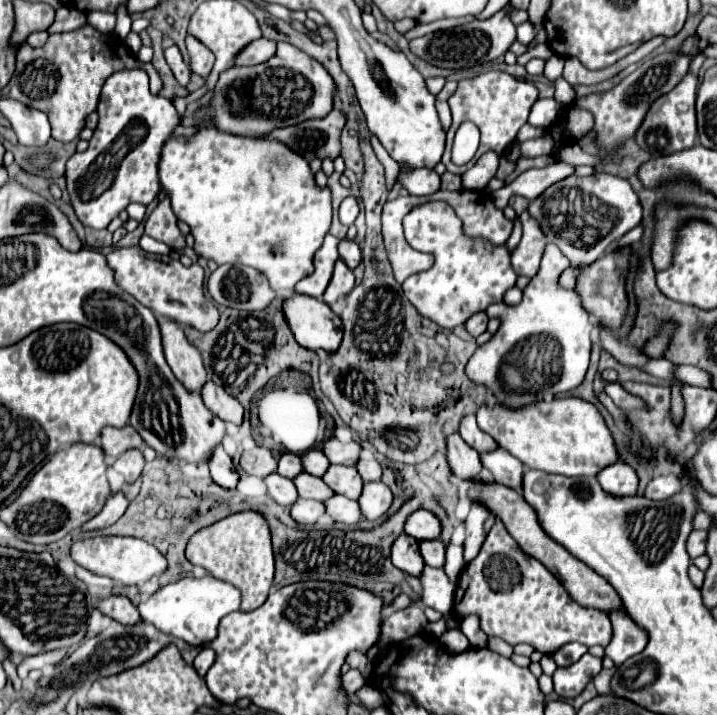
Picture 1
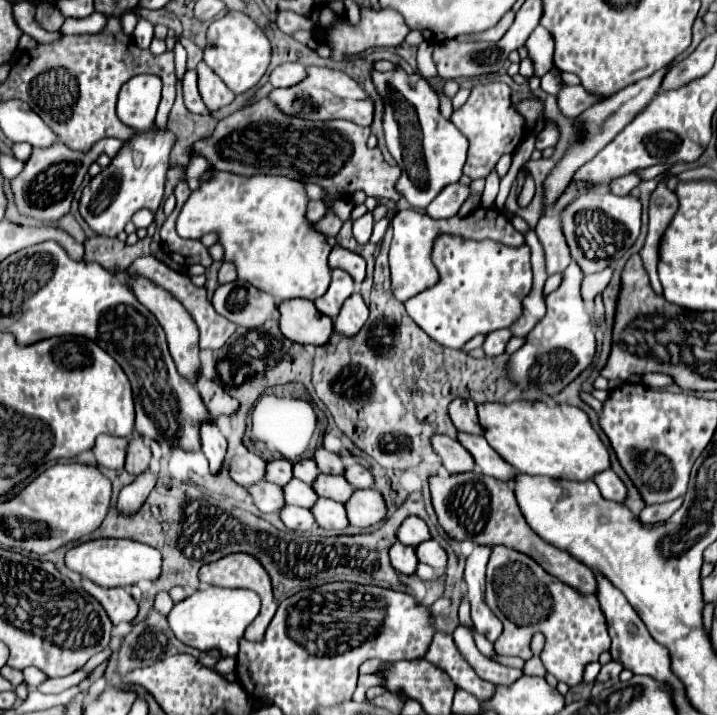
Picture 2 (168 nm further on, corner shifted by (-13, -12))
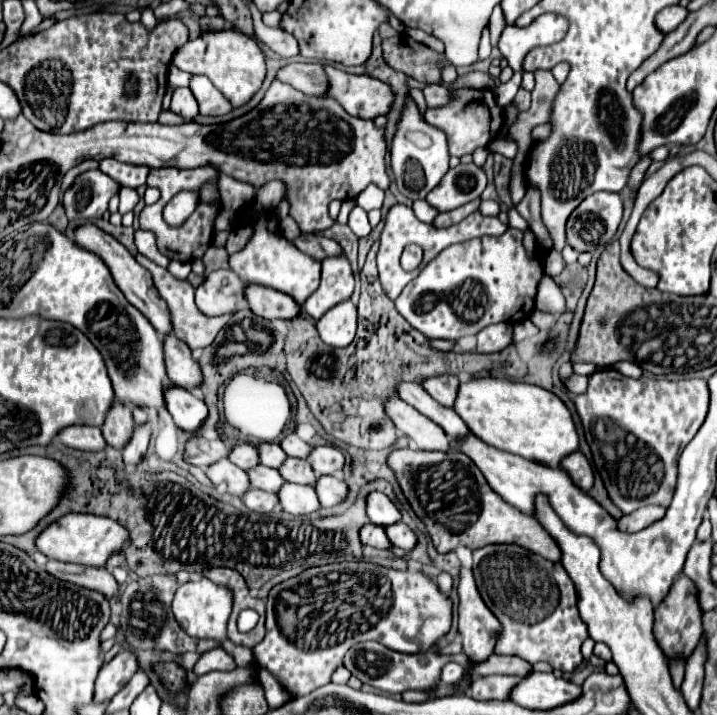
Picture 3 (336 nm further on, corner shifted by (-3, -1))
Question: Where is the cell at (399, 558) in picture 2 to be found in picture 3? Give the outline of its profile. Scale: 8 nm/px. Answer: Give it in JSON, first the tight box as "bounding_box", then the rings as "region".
{"bounding_box":[362,523,394,551],"region":[[[366,523],[362,527],[362,543],[364,545],[370,545],[370,547],[376,547],[376,549],[386,549],[390,551],[394,545],[390,543],[390,539],[386,537],[386,531],[374,523]]]}

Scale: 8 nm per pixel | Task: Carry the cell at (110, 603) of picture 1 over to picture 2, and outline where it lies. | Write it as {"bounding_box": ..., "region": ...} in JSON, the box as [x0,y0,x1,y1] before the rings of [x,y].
{"bounding_box":[82,578,138,624],"region":[[[82,578],[82,588],[94,596],[110,616],[114,624],[132,622],[138,614],[138,602],[124,588],[100,588],[98,584]]]}

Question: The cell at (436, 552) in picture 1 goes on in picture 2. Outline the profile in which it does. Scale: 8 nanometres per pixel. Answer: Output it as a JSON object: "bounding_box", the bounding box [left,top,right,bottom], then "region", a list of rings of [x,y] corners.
{"bounding_box":[414,540,446,568],"region":[[[426,540],[424,544],[418,544],[414,550],[416,550],[418,562],[424,562],[432,568],[446,568],[446,552],[438,542]]]}

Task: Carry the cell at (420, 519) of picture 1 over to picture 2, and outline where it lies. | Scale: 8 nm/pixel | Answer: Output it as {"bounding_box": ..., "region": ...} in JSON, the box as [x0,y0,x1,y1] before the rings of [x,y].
{"bounding_box":[396,516,430,546],"region":[[[408,516],[396,530],[396,538],[406,546],[416,546],[416,544],[422,544],[424,540],[430,540],[430,530],[422,518]]]}

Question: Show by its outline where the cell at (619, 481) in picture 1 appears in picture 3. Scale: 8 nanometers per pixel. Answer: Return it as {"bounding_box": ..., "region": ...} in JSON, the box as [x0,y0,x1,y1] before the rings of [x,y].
{"bounding_box":[562,453,594,491],"region":[[[572,453],[570,457],[566,457],[566,461],[562,461],[562,467],[570,473],[570,477],[574,479],[574,483],[578,487],[582,487],[584,491],[594,487],[594,469],[590,465],[590,461],[584,457],[584,453]]]}

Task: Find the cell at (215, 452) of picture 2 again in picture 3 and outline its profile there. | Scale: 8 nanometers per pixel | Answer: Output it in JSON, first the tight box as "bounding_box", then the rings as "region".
{"bounding_box":[166,387,208,433],"region":[[[174,387],[170,393],[166,393],[166,407],[174,419],[174,423],[186,431],[194,433],[202,427],[202,423],[208,419],[206,403],[198,397],[194,397],[186,389]]]}

